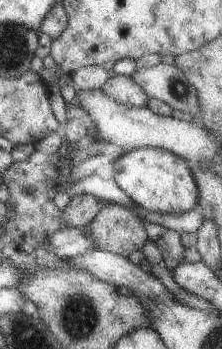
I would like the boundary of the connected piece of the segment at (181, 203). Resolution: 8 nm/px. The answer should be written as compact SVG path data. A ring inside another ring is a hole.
M156 147L135 148L113 163L113 179L133 202L147 211L183 215L198 207L198 187L191 164L179 155Z

